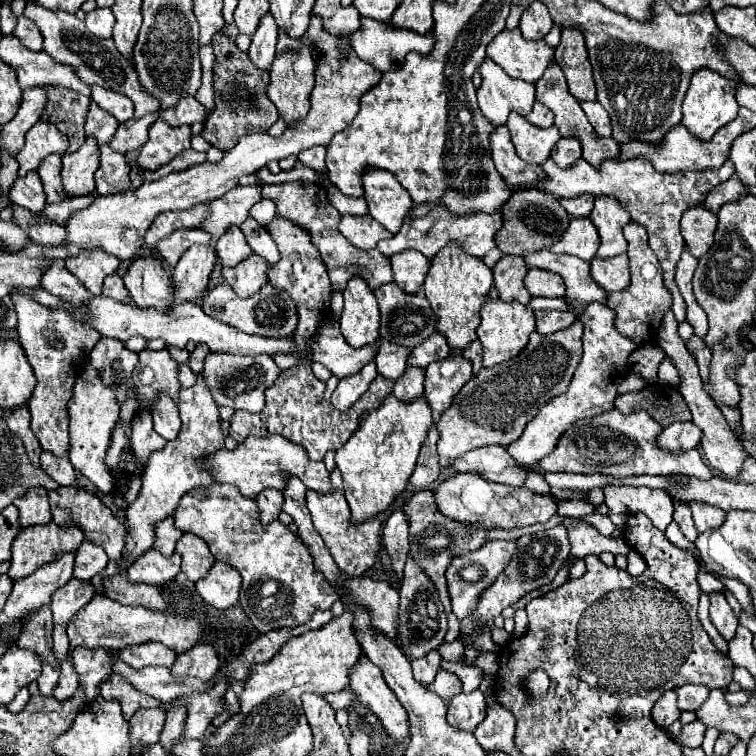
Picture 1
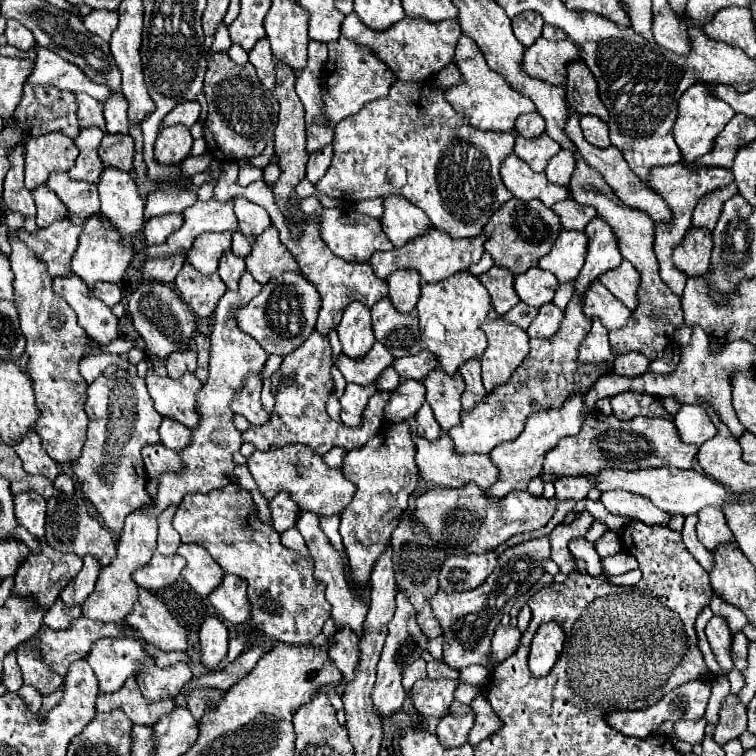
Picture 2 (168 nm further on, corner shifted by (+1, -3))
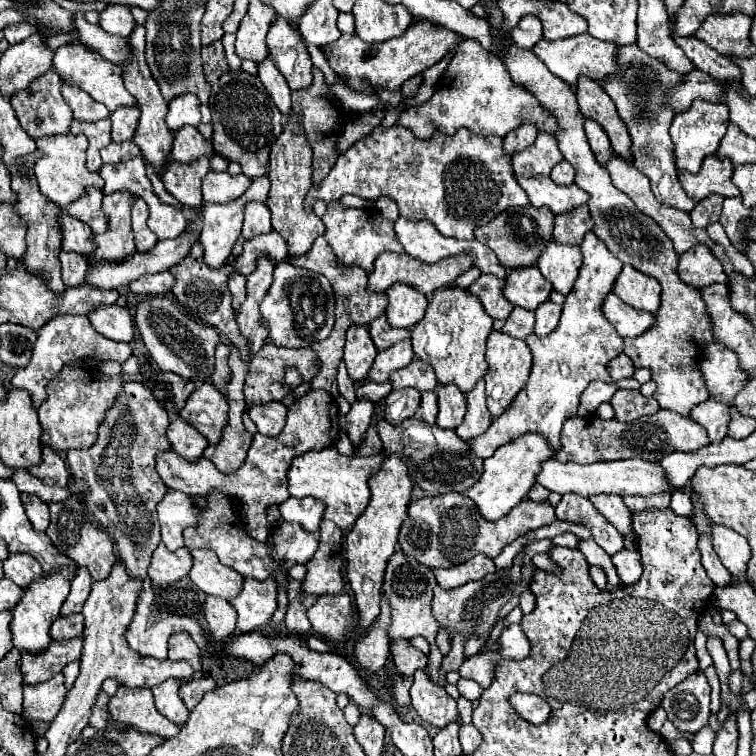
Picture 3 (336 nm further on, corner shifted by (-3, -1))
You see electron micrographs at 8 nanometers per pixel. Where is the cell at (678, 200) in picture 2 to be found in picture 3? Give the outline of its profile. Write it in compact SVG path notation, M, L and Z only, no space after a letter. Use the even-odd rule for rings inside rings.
M710 155L704 159L698 173L678 171L678 179L682 183L682 189L694 201L700 201L710 193L722 193L724 197L734 197L740 195L740 189L730 181L732 171L734 165L728 159L718 159L716 155Z

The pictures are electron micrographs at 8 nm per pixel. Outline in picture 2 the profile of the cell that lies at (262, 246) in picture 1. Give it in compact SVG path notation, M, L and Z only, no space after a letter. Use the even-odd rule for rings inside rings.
M236 231L236 233L232 235L232 253L238 255L238 257L246 257L250 251L252 251L250 239L244 237L240 231Z

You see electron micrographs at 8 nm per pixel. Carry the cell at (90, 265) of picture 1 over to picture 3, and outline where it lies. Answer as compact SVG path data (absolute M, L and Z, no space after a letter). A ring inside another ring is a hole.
M116 191L112 195L104 197L102 211L108 215L108 231L92 235L92 243L96 247L86 257L90 267L100 265L102 261L106 261L106 263L124 261L124 259L128 259L128 257L132 257L136 253L136 245L134 245L134 237L132 237L132 229L130 229L130 205L132 205L132 197L134 197L134 193L130 193L130 191Z

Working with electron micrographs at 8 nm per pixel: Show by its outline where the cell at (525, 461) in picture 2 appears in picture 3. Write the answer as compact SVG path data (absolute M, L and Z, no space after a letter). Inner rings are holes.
M528 433L512 443L506 443L494 451L490 459L484 461L484 473L474 487L470 487L464 495L468 495L480 509L480 513L488 521L496 521L504 517L514 505L518 505L526 493L536 483L536 471L544 459L550 459L554 451L548 447L548 441L540 433Z

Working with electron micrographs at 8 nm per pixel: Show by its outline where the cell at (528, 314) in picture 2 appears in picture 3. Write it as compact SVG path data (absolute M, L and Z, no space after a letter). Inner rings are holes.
M514 307L512 315L506 319L502 331L516 337L516 339L526 339L528 335L534 333L534 311L528 311L524 307Z

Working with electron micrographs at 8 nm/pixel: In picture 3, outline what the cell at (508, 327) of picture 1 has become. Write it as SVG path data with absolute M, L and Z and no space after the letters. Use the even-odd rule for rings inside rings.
M492 331L488 335L488 345L486 345L486 361L488 361L488 373L484 375L486 381L486 397L488 397L488 411L492 415L502 415L510 401L516 397L516 393L526 385L528 373L530 373L530 363L532 363L532 351L530 347L514 339L512 335L506 335L502 331Z

